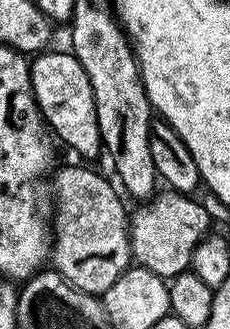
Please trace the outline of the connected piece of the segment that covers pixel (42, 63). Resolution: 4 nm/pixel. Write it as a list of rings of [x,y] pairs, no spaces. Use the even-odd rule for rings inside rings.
[[[42,51],[30,60],[29,74],[37,106],[45,124],[62,146],[74,149],[78,158],[89,159],[102,152],[101,132],[95,115],[95,95],[91,91],[91,79],[83,71],[83,63],[71,51],[53,53]],[[62,141],[62,142],[61,142]]]

